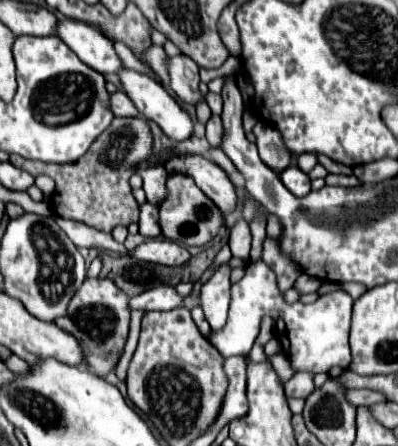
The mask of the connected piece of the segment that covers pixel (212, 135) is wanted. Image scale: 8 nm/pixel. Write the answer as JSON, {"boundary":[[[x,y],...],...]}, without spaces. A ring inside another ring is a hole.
{"boundary":[[[211,116],[211,120],[207,122],[207,140],[213,148],[221,148],[221,140],[223,140],[223,122],[221,116]]]}

